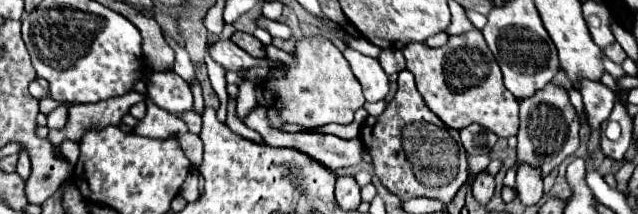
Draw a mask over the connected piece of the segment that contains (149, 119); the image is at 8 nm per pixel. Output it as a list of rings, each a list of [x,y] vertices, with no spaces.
[[[143,81],[135,83],[133,90],[143,93],[145,95],[145,103],[147,103],[147,115],[135,127],[137,135],[153,137],[153,139],[169,139],[169,137],[181,137],[183,133],[189,131],[181,117],[177,117],[177,115],[173,115],[169,111],[163,111],[161,107],[157,107],[147,97],[147,87]]]

